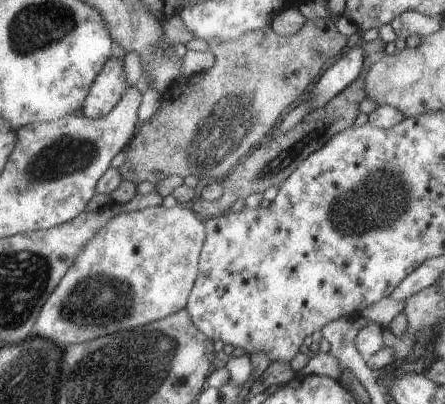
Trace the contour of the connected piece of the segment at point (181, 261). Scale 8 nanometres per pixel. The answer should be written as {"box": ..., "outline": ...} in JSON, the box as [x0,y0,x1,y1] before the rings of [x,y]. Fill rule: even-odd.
{"box":[33,204,203,347],"outline":[[[178,204],[171,208],[163,208],[163,205],[151,206],[117,214],[93,237],[85,250],[81,250],[76,264],[56,286],[55,292],[45,302],[40,316],[36,318],[33,336],[49,338],[49,342],[57,342],[57,346],[64,347],[113,334],[117,330],[136,329],[185,309],[199,276],[199,257],[203,242],[203,222],[190,208],[183,208],[183,205]]]}

